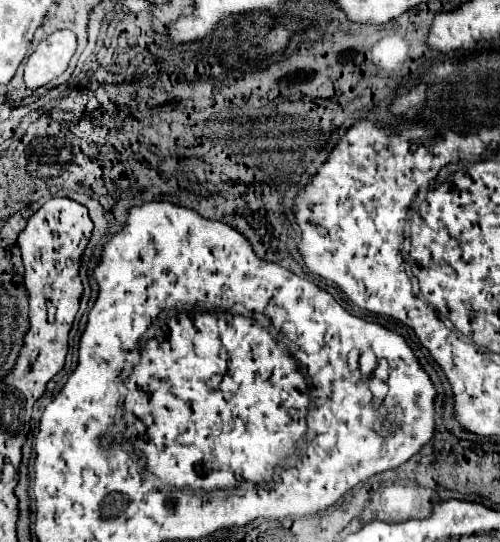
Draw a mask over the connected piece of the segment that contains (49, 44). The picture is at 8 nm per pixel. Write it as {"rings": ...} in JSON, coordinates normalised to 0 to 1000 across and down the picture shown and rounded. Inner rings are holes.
{"rings":[[[136,54],[112,57],[96,72],[88,72],[72,94],[56,105],[48,124],[48,149],[52,157],[72,168],[112,142],[120,142],[152,98],[152,65]]]}

